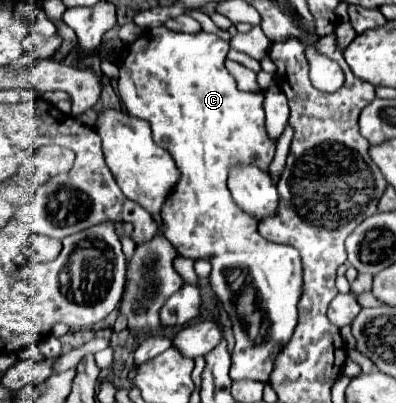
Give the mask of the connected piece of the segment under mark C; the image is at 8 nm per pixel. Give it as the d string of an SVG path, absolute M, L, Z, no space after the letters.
M164 25L154 27L144 31L132 45L126 45L118 57L118 91L128 113L150 121L154 141L172 155L180 171L180 179L160 211L164 219L164 237L180 255L190 259L208 259L212 263L210 285L228 311L236 337L230 379L266 381L272 373L276 355L282 351L296 327L296 305L302 293L302 263L294 247L264 239L258 233L258 223L254 223L254 219L250 219L250 215L234 203L226 187L230 167L244 163L268 171L276 149L276 143L268 137L264 125L264 91L250 93L236 89L232 75L224 67L228 49L228 43L212 33L202 31L198 35L190 35L174 33Z

